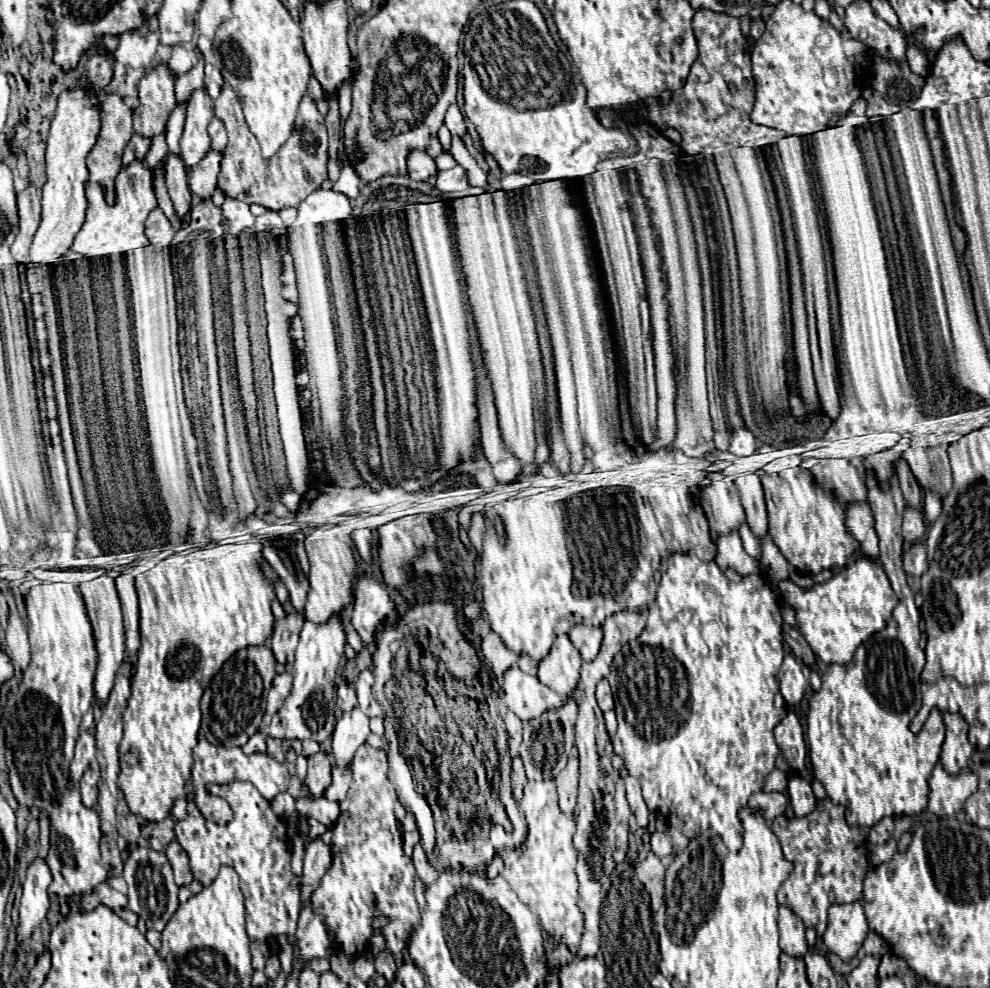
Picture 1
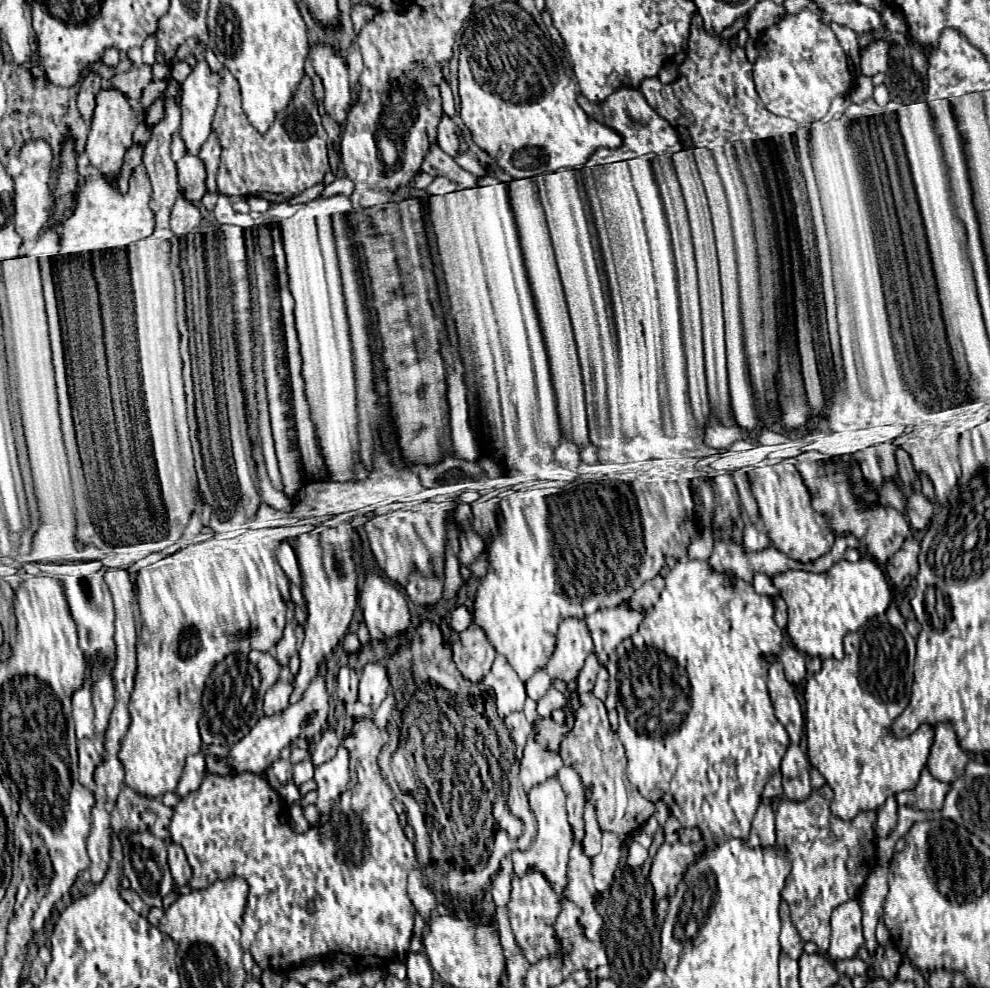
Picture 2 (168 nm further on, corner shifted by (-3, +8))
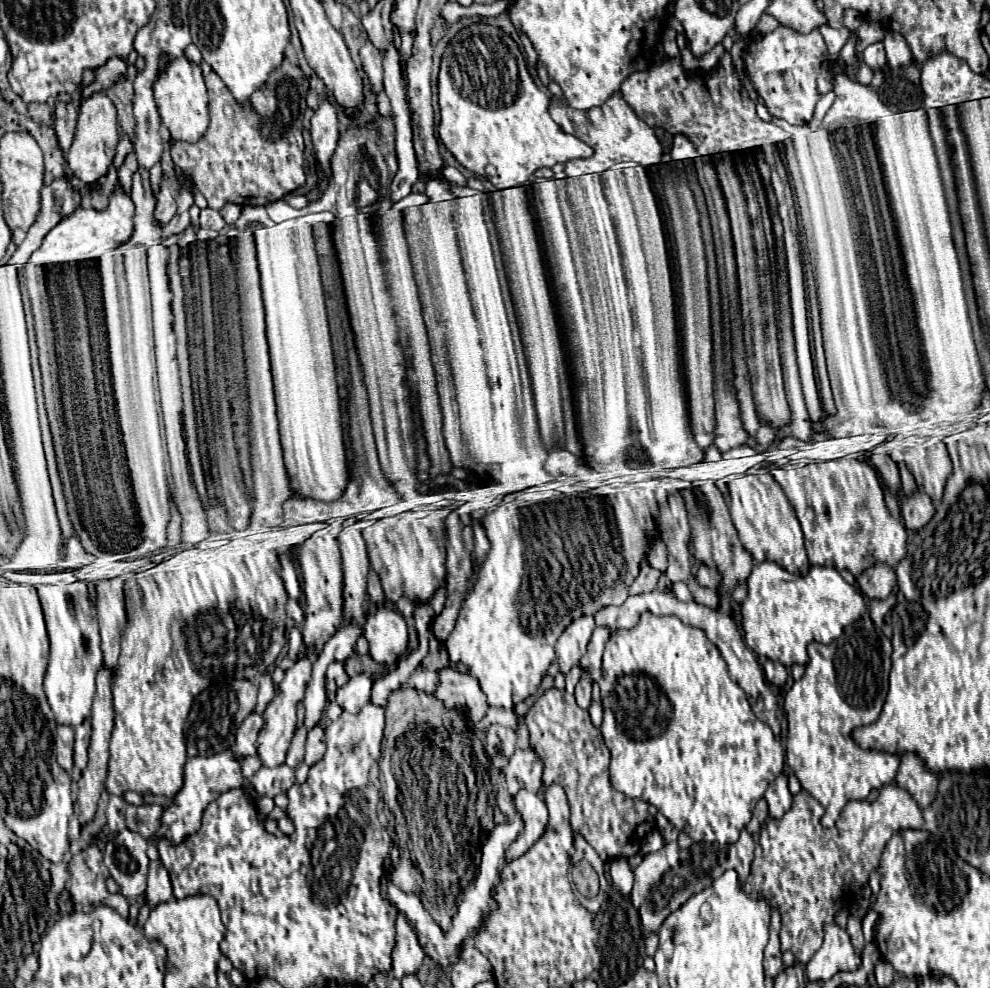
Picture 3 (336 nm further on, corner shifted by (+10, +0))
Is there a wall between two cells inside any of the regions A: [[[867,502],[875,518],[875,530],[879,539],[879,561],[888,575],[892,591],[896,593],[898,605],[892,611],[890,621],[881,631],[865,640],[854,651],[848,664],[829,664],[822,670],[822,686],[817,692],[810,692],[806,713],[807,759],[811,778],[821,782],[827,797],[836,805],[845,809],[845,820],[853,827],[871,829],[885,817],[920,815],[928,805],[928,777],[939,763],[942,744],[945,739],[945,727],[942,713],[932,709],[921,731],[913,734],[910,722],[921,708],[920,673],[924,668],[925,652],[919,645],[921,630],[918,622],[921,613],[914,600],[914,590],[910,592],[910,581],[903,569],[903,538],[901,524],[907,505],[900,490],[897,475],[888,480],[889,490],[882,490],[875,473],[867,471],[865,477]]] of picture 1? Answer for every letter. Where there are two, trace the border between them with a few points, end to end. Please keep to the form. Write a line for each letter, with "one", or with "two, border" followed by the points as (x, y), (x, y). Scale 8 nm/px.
A: one

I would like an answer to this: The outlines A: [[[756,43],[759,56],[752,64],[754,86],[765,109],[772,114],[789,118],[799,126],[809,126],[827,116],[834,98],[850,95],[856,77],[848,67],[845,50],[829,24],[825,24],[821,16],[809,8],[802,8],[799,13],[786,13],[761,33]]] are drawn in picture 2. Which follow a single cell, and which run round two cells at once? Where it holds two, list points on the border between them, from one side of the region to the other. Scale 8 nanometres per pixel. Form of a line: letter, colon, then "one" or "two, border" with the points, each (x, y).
A: one

